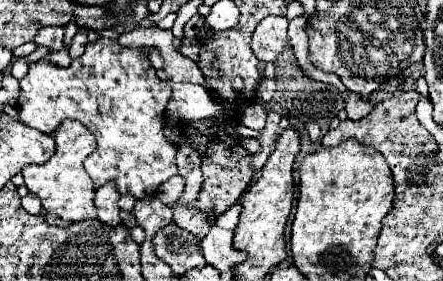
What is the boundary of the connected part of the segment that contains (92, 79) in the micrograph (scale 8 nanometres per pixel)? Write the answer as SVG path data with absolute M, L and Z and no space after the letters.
M97 39L93 43L87 43L85 53L79 59L75 59L69 67L57 67L41 59L39 63L33 63L29 67L29 73L19 83L21 83L19 117L25 125L51 135L61 121L79 119L95 135L97 147L85 159L85 169L93 179L95 189L113 181L121 195L129 193L135 199L143 199L153 195L161 183L165 183L169 177L177 173L177 165L175 165L177 147L171 141L167 141L167 137L163 135L165 103L171 97L171 87L155 75L155 69L149 65L149 57L145 51L121 47L113 39Z

